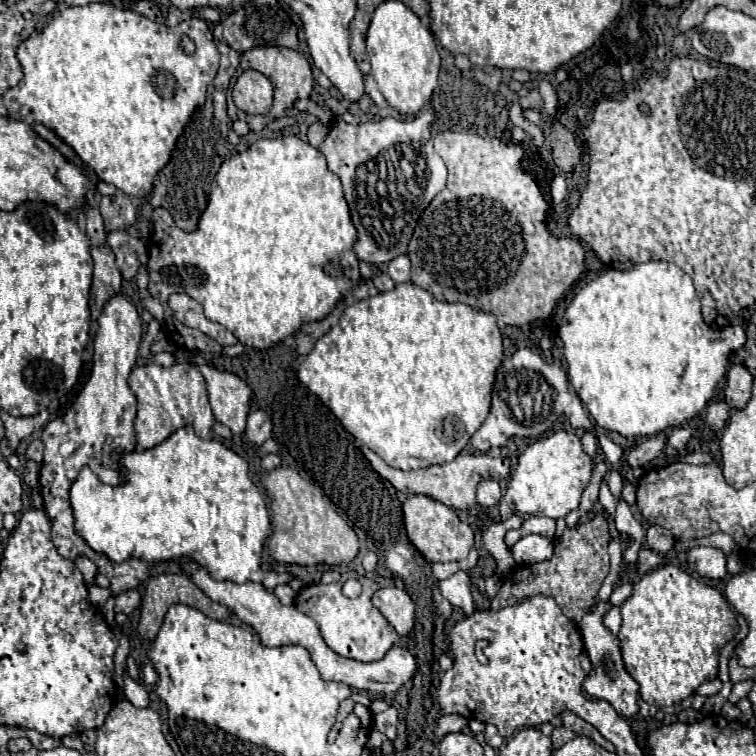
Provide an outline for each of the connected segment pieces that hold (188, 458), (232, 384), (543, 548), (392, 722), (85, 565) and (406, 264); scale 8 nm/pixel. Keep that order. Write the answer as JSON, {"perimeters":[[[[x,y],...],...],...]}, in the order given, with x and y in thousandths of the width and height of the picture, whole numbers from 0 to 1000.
{"perimeters":[[[[242,563],[237,566],[234,571],[229,571],[218,585],[213,585],[210,590],[205,593],[197,593],[197,595],[179,595],[179,598],[168,598],[163,601],[163,616],[168,619],[168,638],[163,643],[142,643],[136,640],[118,619],[110,619],[104,632],[99,635],[99,640],[94,643],[94,669],[97,669],[97,677],[99,677],[99,698],[102,704],[112,712],[112,717],[126,728],[126,730],[134,730],[139,735],[144,735],[147,741],[152,743],[163,743],[173,735],[179,738],[189,738],[194,743],[226,743],[226,741],[234,741],[239,735],[247,735],[253,741],[258,741],[261,746],[271,749],[279,759],[282,767],[306,767],[311,772],[321,772],[321,770],[335,769],[343,770],[351,775],[354,780],[361,780],[364,775],[372,772],[381,772],[389,762],[381,758],[368,759],[365,757],[349,757],[345,749],[345,735],[348,735],[348,722],[351,722],[351,714],[356,712],[358,706],[358,688],[356,688],[356,677],[353,677],[353,669],[351,669],[351,661],[343,651],[343,646],[335,640],[335,635],[329,632],[329,614],[327,608],[321,608],[316,601],[311,601],[306,593],[300,593],[298,587],[292,587],[290,582],[269,582],[269,579],[261,579],[255,566],[253,563]]],[[[255,481],[255,484],[263,487],[263,492],[274,505],[276,534],[284,553],[292,561],[303,563],[308,574],[321,574],[324,556],[329,548],[329,534],[335,525],[332,513],[311,495],[292,492],[284,484],[276,481]]],[[[710,706],[692,709],[676,722],[676,735],[684,741],[684,746],[708,746],[726,741],[731,735],[731,714]]],[[[515,937],[515,939],[509,939],[509,942],[496,944],[496,947],[493,947],[493,960],[496,960],[496,966],[507,968],[515,979],[522,979],[522,974],[525,974],[525,947],[528,947],[525,937]]],[[[102,735],[99,738],[99,746],[102,746],[102,751],[107,754],[107,759],[112,762],[112,770],[120,775],[120,772],[126,772],[126,759],[128,759],[128,749],[115,738],[115,735]]],[[[530,336],[525,341],[520,341],[515,349],[512,349],[512,362],[525,373],[541,373],[541,357],[544,357],[544,347],[541,347],[541,339],[538,336]]]]}

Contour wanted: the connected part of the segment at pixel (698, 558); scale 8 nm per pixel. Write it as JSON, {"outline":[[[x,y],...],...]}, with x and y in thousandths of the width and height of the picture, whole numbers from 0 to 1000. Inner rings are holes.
{"outline":[[[922,722],[909,730],[909,743],[914,751],[938,767],[954,767],[962,759],[962,741],[956,728],[940,725],[940,722]]]}

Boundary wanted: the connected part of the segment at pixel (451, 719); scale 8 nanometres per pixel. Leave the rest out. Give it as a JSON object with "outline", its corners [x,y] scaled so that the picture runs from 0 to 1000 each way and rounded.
{"outline":[[[589,944],[586,950],[581,950],[578,963],[575,963],[575,979],[581,974],[589,974],[594,968],[607,968],[612,960],[618,960],[618,950],[607,947],[607,944]]]}

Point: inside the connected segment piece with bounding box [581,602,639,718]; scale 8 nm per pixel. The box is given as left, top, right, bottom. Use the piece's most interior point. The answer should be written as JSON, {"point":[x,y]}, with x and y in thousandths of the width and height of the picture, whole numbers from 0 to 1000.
{"point":[804,899]}

